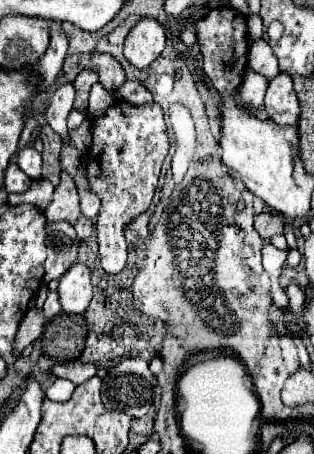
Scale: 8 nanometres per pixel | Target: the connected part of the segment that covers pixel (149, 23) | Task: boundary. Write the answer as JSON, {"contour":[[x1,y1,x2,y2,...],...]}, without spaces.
{"contour":[[141,18,125,38,125,58,137,66,147,68,165,48,165,28,155,18]]}

